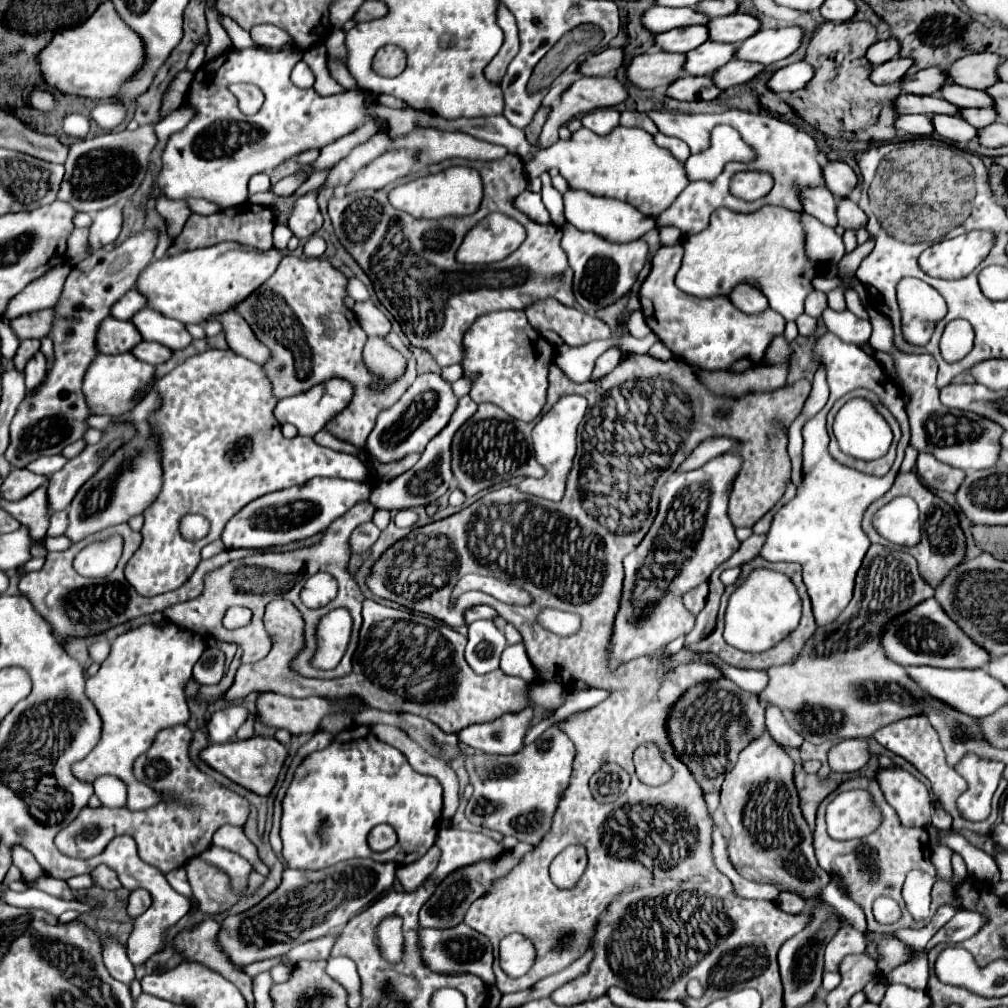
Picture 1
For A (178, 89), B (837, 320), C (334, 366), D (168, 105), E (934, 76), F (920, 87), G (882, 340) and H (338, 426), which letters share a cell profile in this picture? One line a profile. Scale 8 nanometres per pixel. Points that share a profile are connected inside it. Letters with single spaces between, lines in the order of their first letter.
A D
B
C H
E F
G

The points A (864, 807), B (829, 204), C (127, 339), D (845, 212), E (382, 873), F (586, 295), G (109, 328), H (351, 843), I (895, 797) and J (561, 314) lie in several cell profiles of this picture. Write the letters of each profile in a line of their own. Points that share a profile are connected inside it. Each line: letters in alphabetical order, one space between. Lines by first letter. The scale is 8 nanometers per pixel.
A
B
C G
D
E
F
H
I
J

